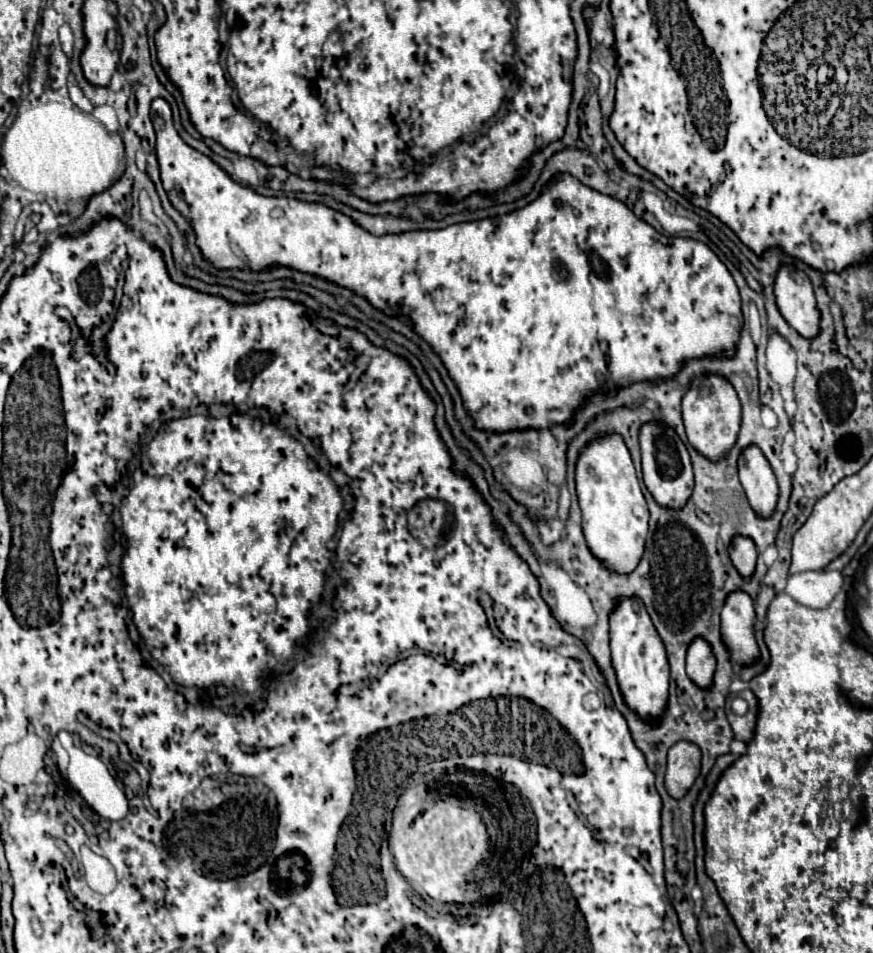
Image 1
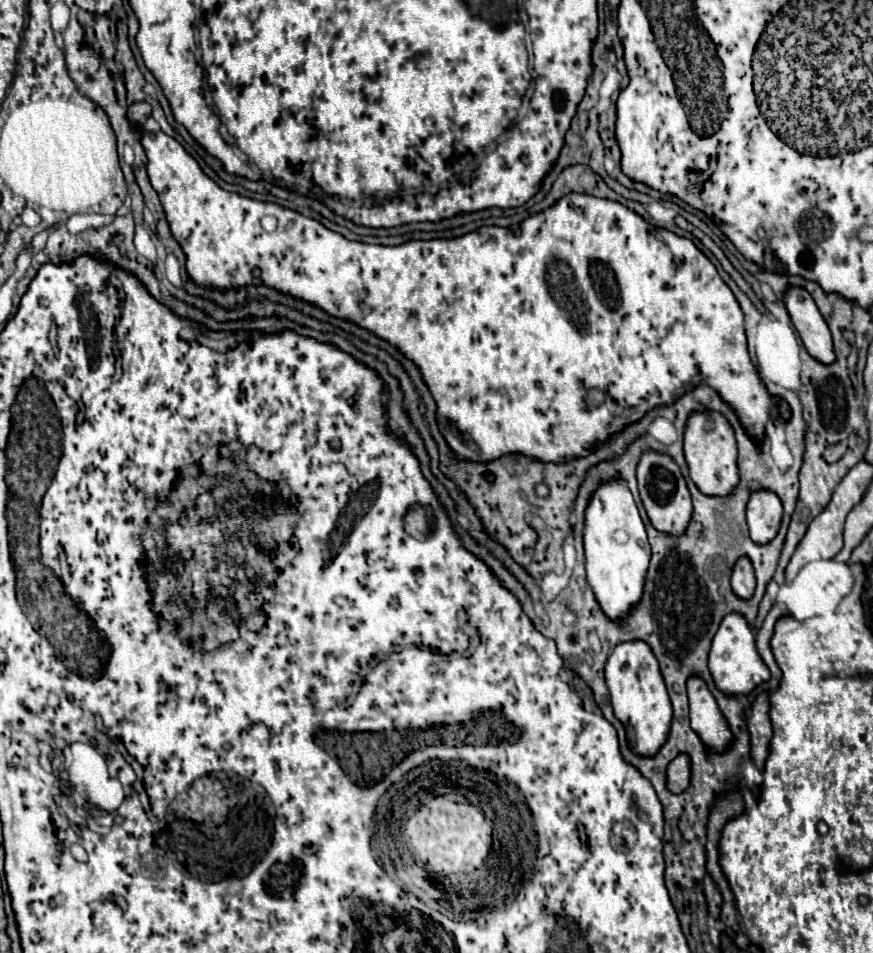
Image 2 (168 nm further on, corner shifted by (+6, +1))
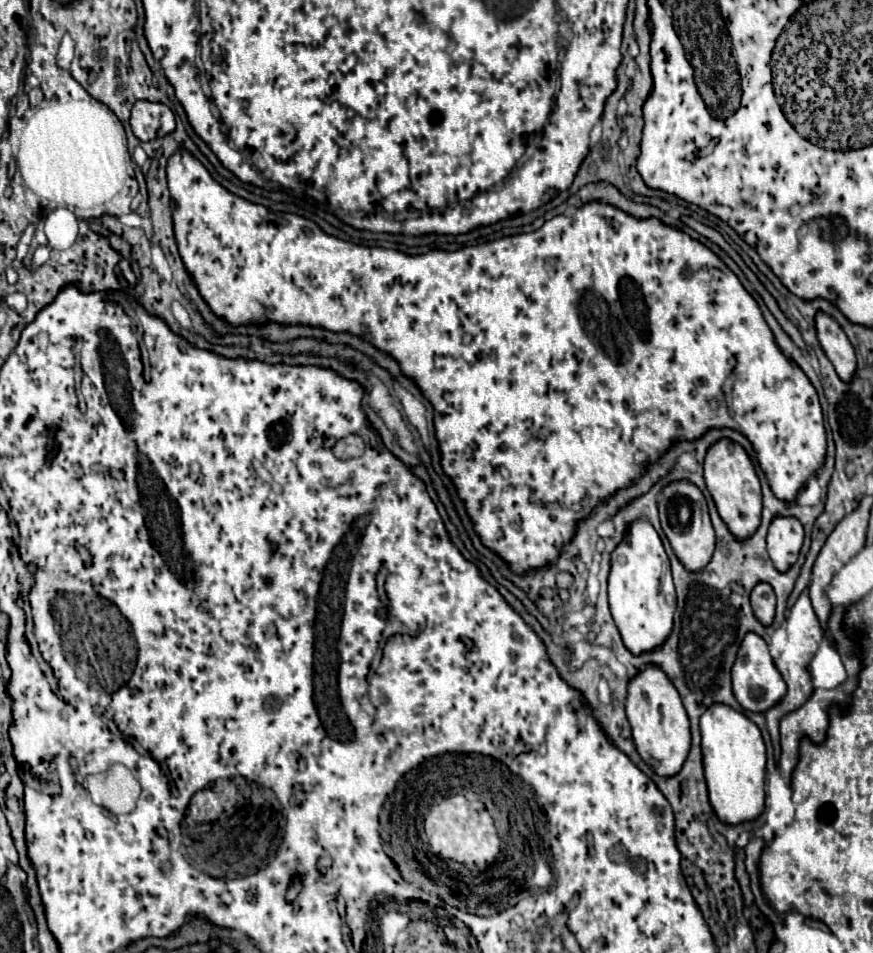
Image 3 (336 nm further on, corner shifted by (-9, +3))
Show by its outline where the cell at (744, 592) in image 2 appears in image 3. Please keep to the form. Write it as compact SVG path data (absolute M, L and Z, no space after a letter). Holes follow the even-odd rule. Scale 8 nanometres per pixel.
M767 584L755 586L755 590L751 592L751 606L753 606L757 620L763 626L771 626L771 622L775 618L775 594L773 594L771 586L767 586Z

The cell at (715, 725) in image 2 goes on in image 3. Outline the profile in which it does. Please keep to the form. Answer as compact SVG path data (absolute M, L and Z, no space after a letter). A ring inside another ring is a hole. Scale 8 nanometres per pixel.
M711 706L701 716L701 750L709 804L723 824L737 826L755 820L765 802L765 744L759 728L741 712L729 706Z

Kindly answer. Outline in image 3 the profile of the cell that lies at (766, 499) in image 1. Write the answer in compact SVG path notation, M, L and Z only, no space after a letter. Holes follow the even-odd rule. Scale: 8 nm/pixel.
M775 518L775 522L771 522L767 550L779 572L787 572L797 562L803 538L803 526L797 518Z

